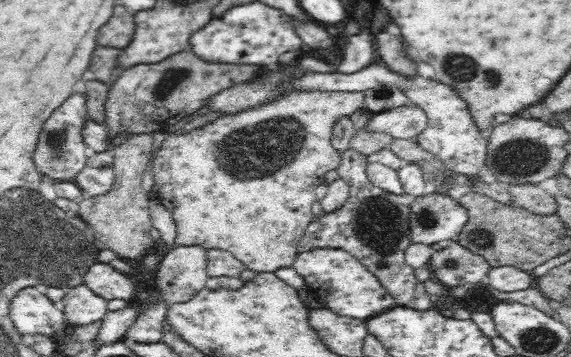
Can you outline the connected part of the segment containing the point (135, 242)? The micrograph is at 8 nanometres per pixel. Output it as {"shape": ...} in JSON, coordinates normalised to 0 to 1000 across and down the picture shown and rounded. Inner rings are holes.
{"shape":[[[268,367],[240,373],[215,401],[196,409],[193,423],[200,434],[198,527],[184,543],[168,552],[147,549],[137,560],[137,602],[158,627],[168,703],[186,692],[205,706],[214,725],[243,723],[252,717],[273,675],[264,658],[268,630],[261,608],[263,557],[247,527],[250,487],[264,454],[264,431],[271,426]]]}

